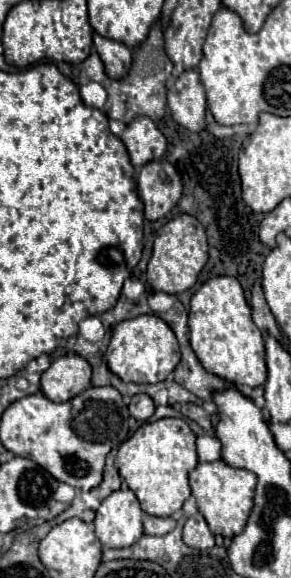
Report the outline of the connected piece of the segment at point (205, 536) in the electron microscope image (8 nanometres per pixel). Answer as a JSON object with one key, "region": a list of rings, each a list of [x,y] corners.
{"region":[[[193,515],[185,521],[185,527],[183,527],[183,543],[189,545],[189,547],[195,547],[195,549],[209,549],[215,545],[215,539],[213,539],[213,533],[209,531],[203,515]]]}

